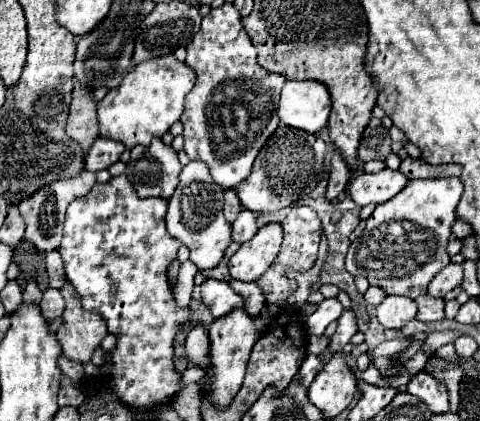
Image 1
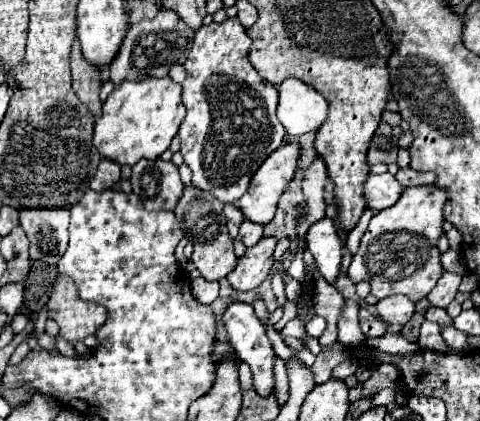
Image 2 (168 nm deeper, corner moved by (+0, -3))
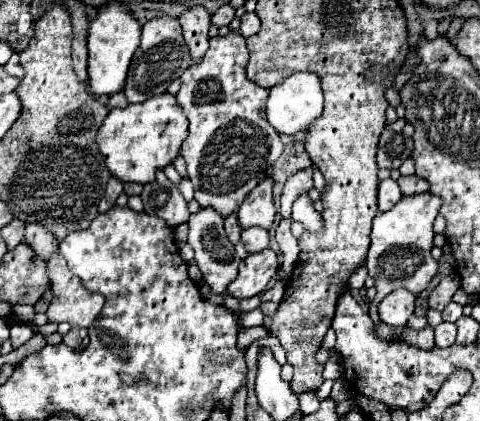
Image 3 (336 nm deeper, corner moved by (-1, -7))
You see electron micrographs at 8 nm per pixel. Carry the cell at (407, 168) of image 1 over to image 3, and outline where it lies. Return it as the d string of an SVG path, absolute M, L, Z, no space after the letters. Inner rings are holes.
M401 176L397 182L401 186L403 196L415 196L415 194L423 194L429 190L429 184L419 176Z

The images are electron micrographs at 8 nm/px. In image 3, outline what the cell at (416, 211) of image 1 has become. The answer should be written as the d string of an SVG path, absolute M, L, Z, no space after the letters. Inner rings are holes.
M429 192L403 196L391 210L379 212L373 220L371 246L367 254L367 270L375 278L375 304L397 288L407 288L415 296L421 294L431 278L437 274L437 260L431 256L433 248L433 220L439 214L441 200Z

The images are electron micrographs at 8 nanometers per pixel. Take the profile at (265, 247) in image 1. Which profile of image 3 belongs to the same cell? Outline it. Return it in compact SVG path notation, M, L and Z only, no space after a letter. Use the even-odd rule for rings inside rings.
M271 248L257 254L249 254L239 264L239 276L227 288L229 296L243 300L263 294L269 280L275 276L277 268L279 268L279 260Z

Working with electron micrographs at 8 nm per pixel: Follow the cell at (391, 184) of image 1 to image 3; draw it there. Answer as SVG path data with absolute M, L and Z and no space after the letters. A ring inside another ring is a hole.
M387 178L379 184L379 212L391 210L401 200L401 190L393 178Z

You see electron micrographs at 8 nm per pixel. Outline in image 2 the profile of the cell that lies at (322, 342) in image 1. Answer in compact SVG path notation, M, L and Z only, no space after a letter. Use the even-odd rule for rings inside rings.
M309 250L303 254L304 264L309 267L314 274L314 312L322 318L326 318L328 326L324 330L324 334L318 338L318 342L322 346L330 346L336 342L336 330L338 330L338 318L342 314L342 308L346 304L344 296L324 280L324 276L320 274L319 268Z

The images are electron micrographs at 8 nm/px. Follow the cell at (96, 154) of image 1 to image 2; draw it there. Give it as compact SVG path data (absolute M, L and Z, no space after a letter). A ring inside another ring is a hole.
M102 158L102 162L98 164L98 170L96 170L96 176L92 178L90 188L96 190L96 192L108 190L108 188L112 188L118 180L120 180L120 164L110 162L108 158Z

